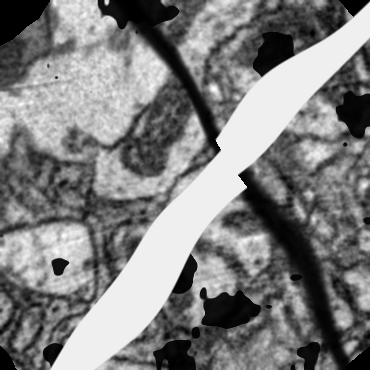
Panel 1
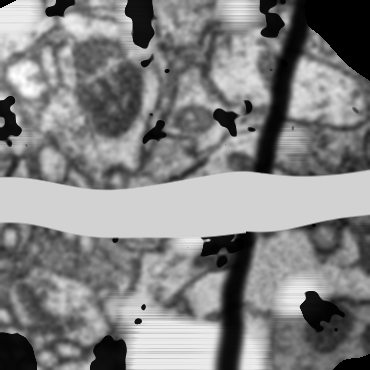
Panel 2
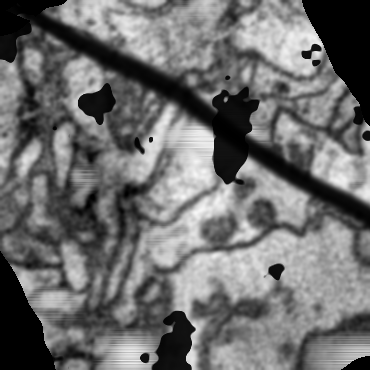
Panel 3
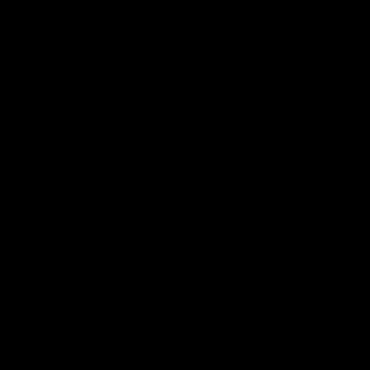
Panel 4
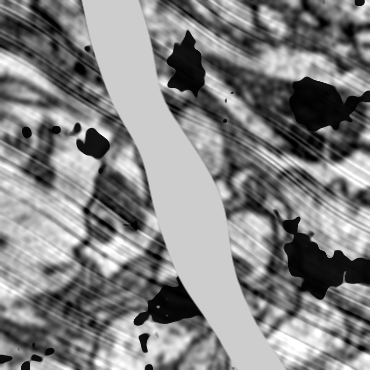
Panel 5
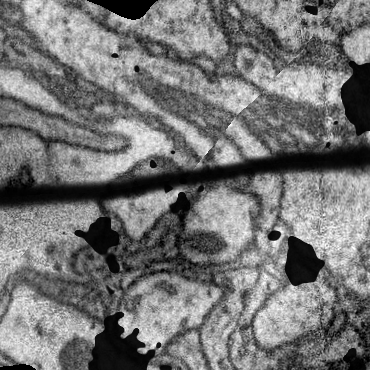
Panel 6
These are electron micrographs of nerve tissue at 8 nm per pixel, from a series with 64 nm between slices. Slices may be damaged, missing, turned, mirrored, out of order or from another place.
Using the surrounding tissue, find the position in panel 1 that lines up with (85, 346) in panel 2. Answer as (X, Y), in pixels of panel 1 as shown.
(246, 25)

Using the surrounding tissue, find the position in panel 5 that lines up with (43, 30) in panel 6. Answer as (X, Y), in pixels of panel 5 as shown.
(44, 11)

